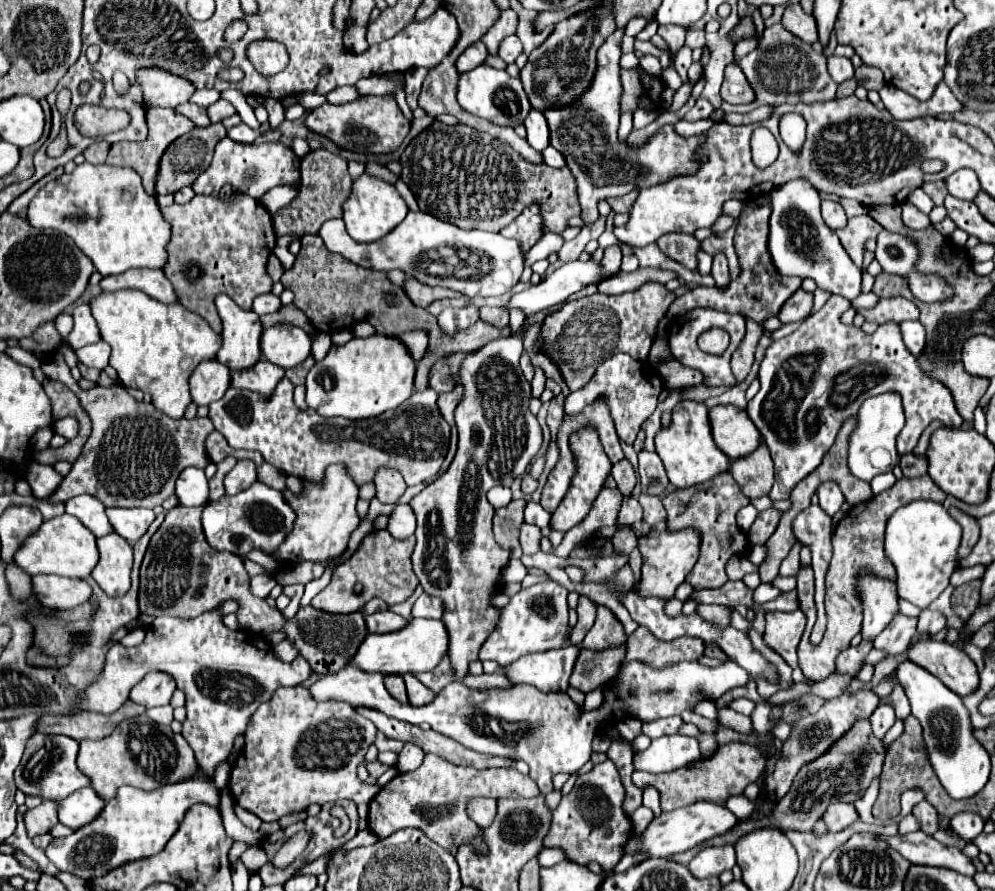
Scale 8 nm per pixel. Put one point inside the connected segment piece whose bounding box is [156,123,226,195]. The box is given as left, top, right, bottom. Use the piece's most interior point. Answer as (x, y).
(189, 155)

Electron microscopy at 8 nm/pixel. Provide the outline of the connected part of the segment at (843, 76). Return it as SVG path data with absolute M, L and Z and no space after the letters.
M836 55L828 57L828 71L836 83L842 83L854 77L854 67L848 57L836 57Z

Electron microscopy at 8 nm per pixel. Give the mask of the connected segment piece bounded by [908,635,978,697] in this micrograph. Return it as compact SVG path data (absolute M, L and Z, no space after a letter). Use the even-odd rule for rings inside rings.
M920 635L916 645L908 651L908 659L936 675L950 691L960 697L978 689L976 665L960 647L950 647L948 643L930 641L928 635Z

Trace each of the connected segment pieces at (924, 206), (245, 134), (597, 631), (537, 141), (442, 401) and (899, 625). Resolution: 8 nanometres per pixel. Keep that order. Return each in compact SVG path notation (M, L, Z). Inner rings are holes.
M918 189L918 191L914 191L914 193L910 193L910 197L908 197L908 201L910 203L914 203L922 213L930 213L932 209L934 209L934 201L922 191L922 189Z
M269 122L262 123L259 129L252 129L252 127L240 123L240 125L234 125L232 129L228 129L228 137L230 137L232 141L240 141L240 143L254 143L269 127Z
M598 605L596 621L592 629L586 633L582 645L586 649L606 649L610 645L618 645L624 641L626 641L626 633L622 623L616 619L616 615L608 607Z
M532 109L524 121L524 127L528 131L528 143L536 151L544 151L550 145L550 131L548 131L548 123L546 123L542 111Z
M460 383L454 387L454 391L438 397L438 407L440 407L444 419L450 423L450 427L454 427L454 411L456 411L458 399L462 399L462 385Z
M902 613L894 615L894 619L890 621L890 627L886 627L876 639L874 639L874 647L878 649L886 649L890 655L898 655L902 651L906 651L916 635L916 621L914 617L906 617Z

